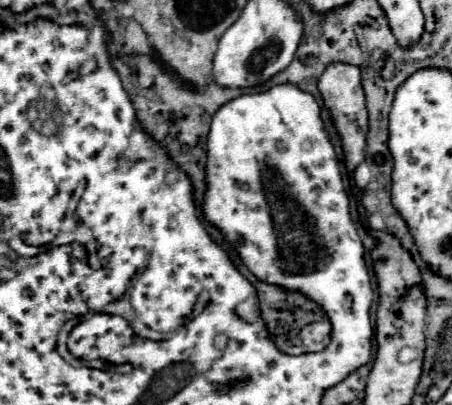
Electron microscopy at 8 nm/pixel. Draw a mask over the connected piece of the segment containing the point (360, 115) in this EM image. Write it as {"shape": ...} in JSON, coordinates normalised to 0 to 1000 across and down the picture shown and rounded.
{"shape":[[[761,156],[726,160],[704,195],[704,225],[712,230],[717,259],[726,264],[739,314],[748,319],[748,333],[757,343],[763,407],[772,422],[781,422],[808,393],[810,328],[814,328],[814,279],[796,205],[796,170],[788,160],[761,160]]]}

